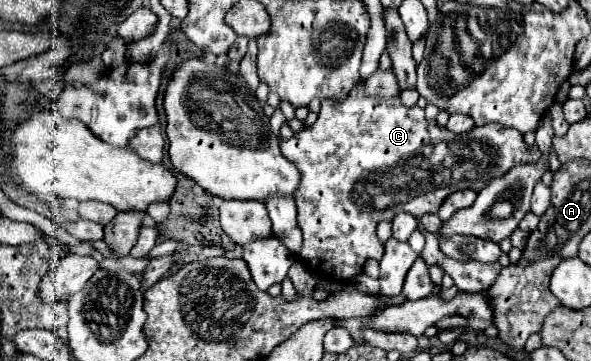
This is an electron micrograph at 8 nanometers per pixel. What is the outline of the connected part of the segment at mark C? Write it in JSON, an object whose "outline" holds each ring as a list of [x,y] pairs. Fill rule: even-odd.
{"outline":[[[361,83],[351,89],[343,101],[321,101],[319,119],[295,133],[289,141],[281,141],[281,153],[297,165],[301,171],[301,187],[295,193],[297,203],[297,221],[303,231],[301,261],[305,261],[315,273],[335,277],[335,279],[353,279],[363,273],[363,263],[367,257],[381,259],[383,243],[377,241],[375,227],[383,219],[393,219],[397,213],[405,211],[413,217],[425,213],[437,213],[443,199],[461,189],[481,191],[489,185],[491,179],[503,177],[515,165],[533,163],[541,157],[537,145],[529,147],[521,133],[515,129],[503,129],[499,125],[485,125],[471,129],[469,145],[457,149],[457,135],[443,137],[443,127],[437,121],[429,121],[423,115],[423,109],[405,107],[399,97],[381,99],[365,95]]]}

